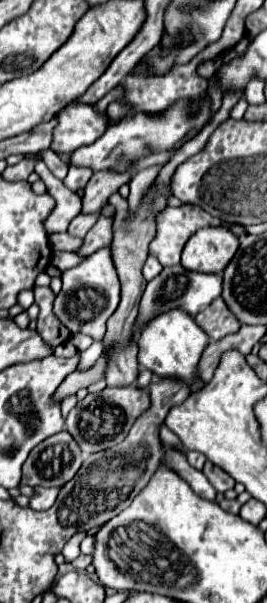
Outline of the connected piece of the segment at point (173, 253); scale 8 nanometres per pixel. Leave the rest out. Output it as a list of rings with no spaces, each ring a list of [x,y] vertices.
[[[195,205],[167,207],[157,217],[157,237],[153,239],[149,253],[155,255],[163,267],[177,265],[189,237],[197,229],[213,225],[225,225],[225,223],[207,215],[207,211],[203,211],[201,207]]]

